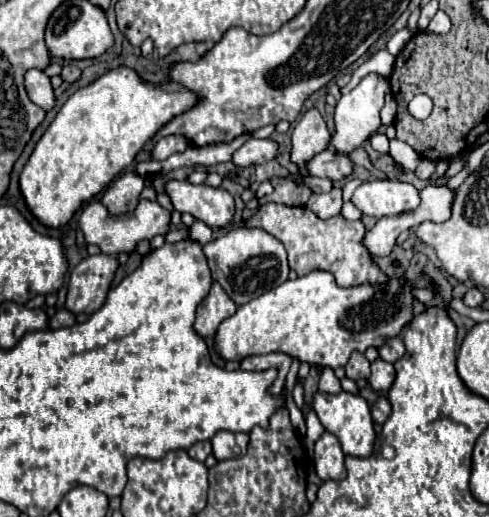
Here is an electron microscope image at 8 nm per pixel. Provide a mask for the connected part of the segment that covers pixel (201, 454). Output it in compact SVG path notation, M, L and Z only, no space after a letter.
M201 441L201 443L195 443L189 451L189 457L191 459L197 459L197 461L205 461L205 457L211 453L211 443L209 441Z

